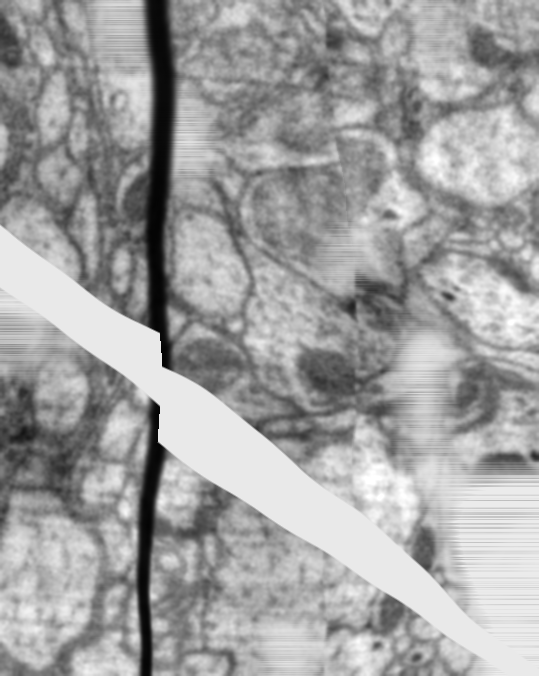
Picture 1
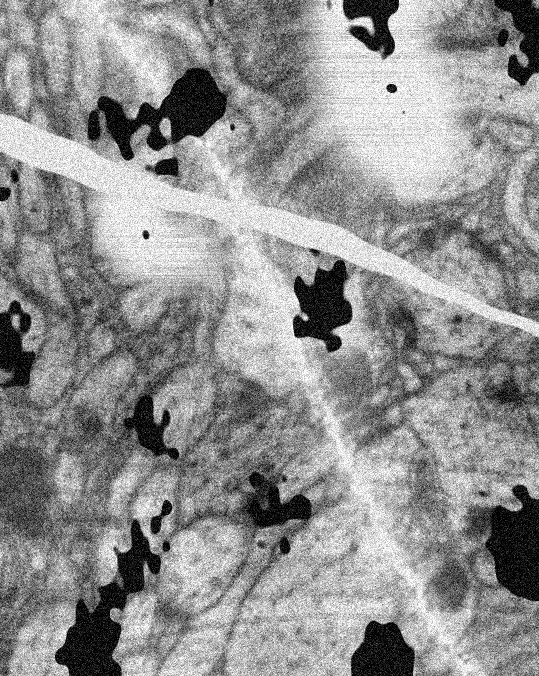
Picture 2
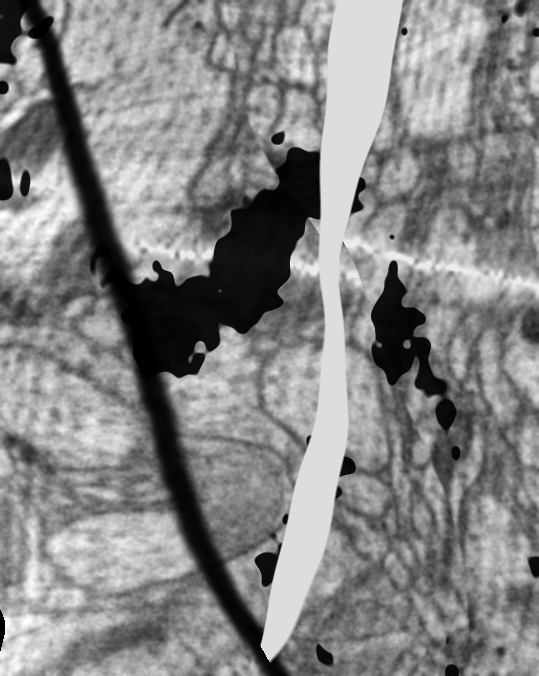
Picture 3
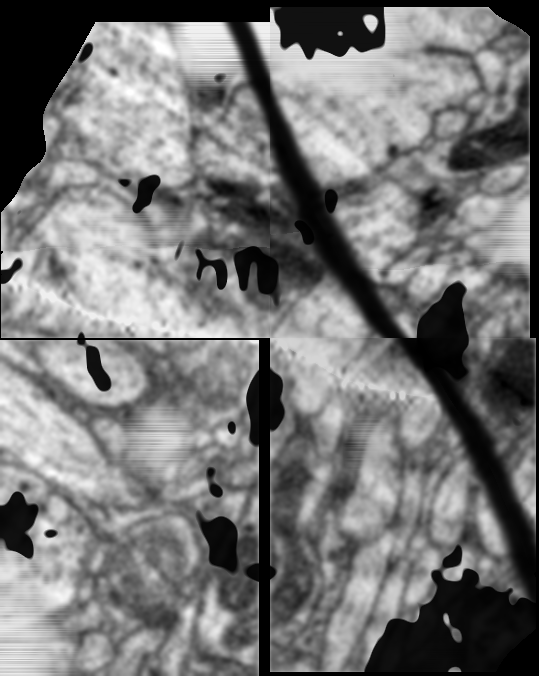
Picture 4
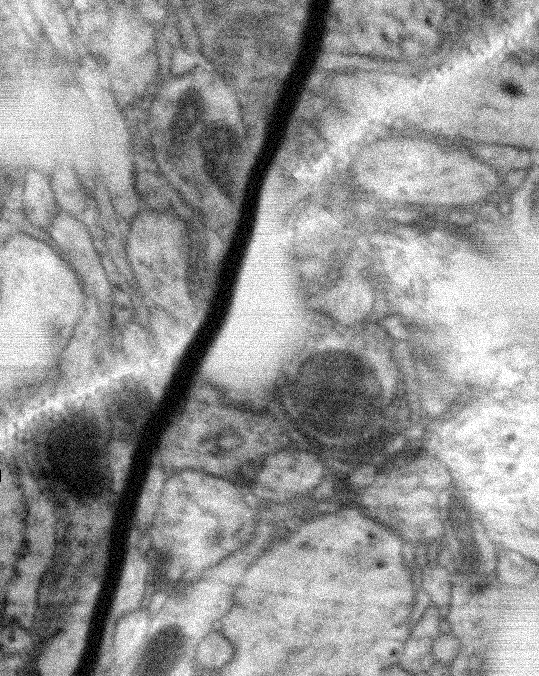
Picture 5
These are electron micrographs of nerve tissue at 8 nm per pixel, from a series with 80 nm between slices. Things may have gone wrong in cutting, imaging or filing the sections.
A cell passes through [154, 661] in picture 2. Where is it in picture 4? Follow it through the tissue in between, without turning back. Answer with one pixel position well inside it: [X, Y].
[502, 180]

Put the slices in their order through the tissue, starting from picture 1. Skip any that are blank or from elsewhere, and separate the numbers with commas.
1, 3, 2, 5, 4

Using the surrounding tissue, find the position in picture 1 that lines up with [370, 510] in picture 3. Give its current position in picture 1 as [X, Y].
[206, 184]

